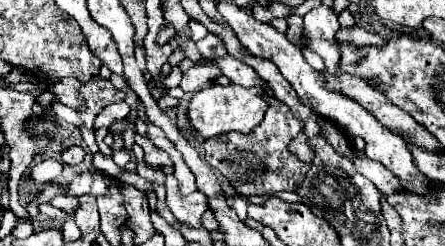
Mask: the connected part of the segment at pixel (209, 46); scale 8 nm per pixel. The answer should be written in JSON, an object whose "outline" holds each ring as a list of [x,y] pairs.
{"outline":[[[208,32],[202,40],[198,40],[196,46],[198,46],[198,50],[200,50],[200,54],[202,54],[204,58],[214,58],[214,56],[222,58],[222,56],[226,54],[226,46],[222,44],[220,36],[216,36],[216,34],[212,34],[212,32]]]}

